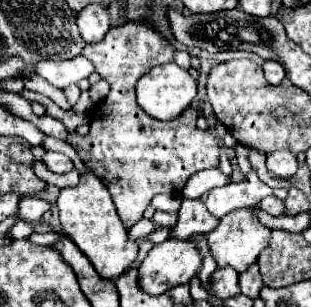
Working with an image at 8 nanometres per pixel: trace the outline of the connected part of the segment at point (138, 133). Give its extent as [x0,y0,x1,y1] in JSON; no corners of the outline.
[67,22,219,228]

